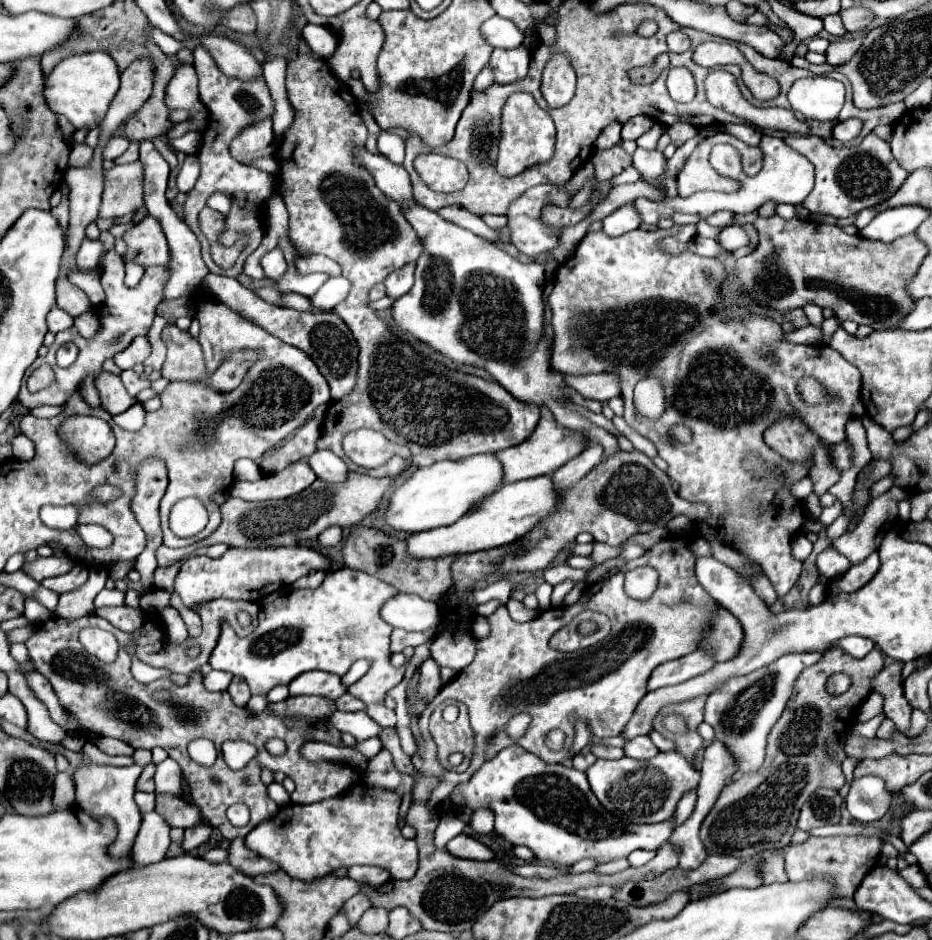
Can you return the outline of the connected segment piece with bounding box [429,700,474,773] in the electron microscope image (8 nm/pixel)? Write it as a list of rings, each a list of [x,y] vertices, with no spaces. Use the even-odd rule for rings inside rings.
[[[448,700],[441,703],[432,713],[429,722],[429,730],[432,739],[437,745],[437,758],[440,764],[448,770],[454,770],[458,773],[464,772],[470,765],[472,751],[474,751],[474,733],[468,721],[467,707],[460,702]],[[457,704],[459,715],[454,723],[445,722],[442,718],[442,712],[447,705]],[[460,752],[466,755],[466,765],[452,766],[448,758],[453,753]]]

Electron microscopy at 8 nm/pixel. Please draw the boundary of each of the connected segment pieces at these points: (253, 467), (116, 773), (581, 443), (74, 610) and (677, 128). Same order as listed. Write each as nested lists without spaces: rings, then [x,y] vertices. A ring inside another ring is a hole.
[[[240,459],[240,461],[236,461],[236,465],[234,465],[234,477],[240,479],[240,481],[254,481],[254,479],[260,479],[262,473],[260,473],[256,461]]]
[[[88,757],[84,759],[86,763],[72,771],[74,787],[76,787],[76,805],[82,807],[92,817],[112,817],[116,821],[118,839],[110,845],[110,855],[122,857],[132,849],[138,827],[140,827],[140,811],[138,811],[138,805],[134,803],[134,793],[136,793],[136,781],[142,773],[142,767],[138,765],[108,767],[108,765],[96,765]]]
[[[540,407],[540,411],[542,411],[542,417],[534,433],[524,443],[496,453],[496,457],[502,461],[502,467],[504,467],[504,483],[514,483],[514,481],[530,479],[538,475],[552,475],[558,467],[562,467],[564,463],[568,463],[570,459],[574,459],[578,453],[586,449],[586,435],[562,427],[554,419],[548,407]]]
[[[90,567],[88,581],[80,589],[60,595],[60,601],[58,601],[58,607],[54,613],[64,619],[78,619],[78,617],[92,615],[94,613],[94,597],[104,589],[106,575],[108,573],[104,567]]]
[[[674,123],[674,125],[666,127],[664,133],[670,135],[674,147],[682,147],[688,139],[692,139],[698,133],[698,129],[694,125],[690,125],[690,123]]]

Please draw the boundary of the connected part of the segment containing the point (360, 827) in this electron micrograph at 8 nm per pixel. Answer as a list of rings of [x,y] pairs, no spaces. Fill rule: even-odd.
[[[356,781],[348,791],[338,797],[324,799],[312,805],[296,805],[286,803],[286,809],[280,809],[272,819],[258,823],[246,835],[246,847],[256,851],[258,855],[278,863],[288,875],[312,881],[330,875],[340,867],[352,865],[378,865],[390,871],[392,879],[410,879],[418,869],[418,847],[416,841],[404,839],[398,825],[398,811],[400,811],[402,797],[396,791],[382,791],[382,787],[370,787],[362,781]]]

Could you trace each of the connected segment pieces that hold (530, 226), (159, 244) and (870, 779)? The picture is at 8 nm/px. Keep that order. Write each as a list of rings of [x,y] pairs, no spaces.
[[[538,185],[538,187],[532,187],[530,191],[526,191],[522,197],[518,197],[508,209],[508,227],[512,231],[512,245],[528,257],[538,257],[546,251],[552,251],[558,245],[558,239],[554,237],[556,235],[554,231],[550,231],[542,225],[540,211],[542,211],[544,203],[548,203],[548,201],[550,203],[562,203],[562,207],[566,207],[568,199],[570,199],[570,193],[558,185]]]
[[[144,217],[140,223],[132,225],[124,233],[126,241],[126,263],[138,263],[142,267],[150,265],[166,265],[168,263],[168,247],[162,227],[154,217]]]
[[[868,775],[852,781],[850,793],[846,797],[846,805],[856,821],[872,823],[888,813],[890,797],[892,795],[886,791],[882,779]]]

